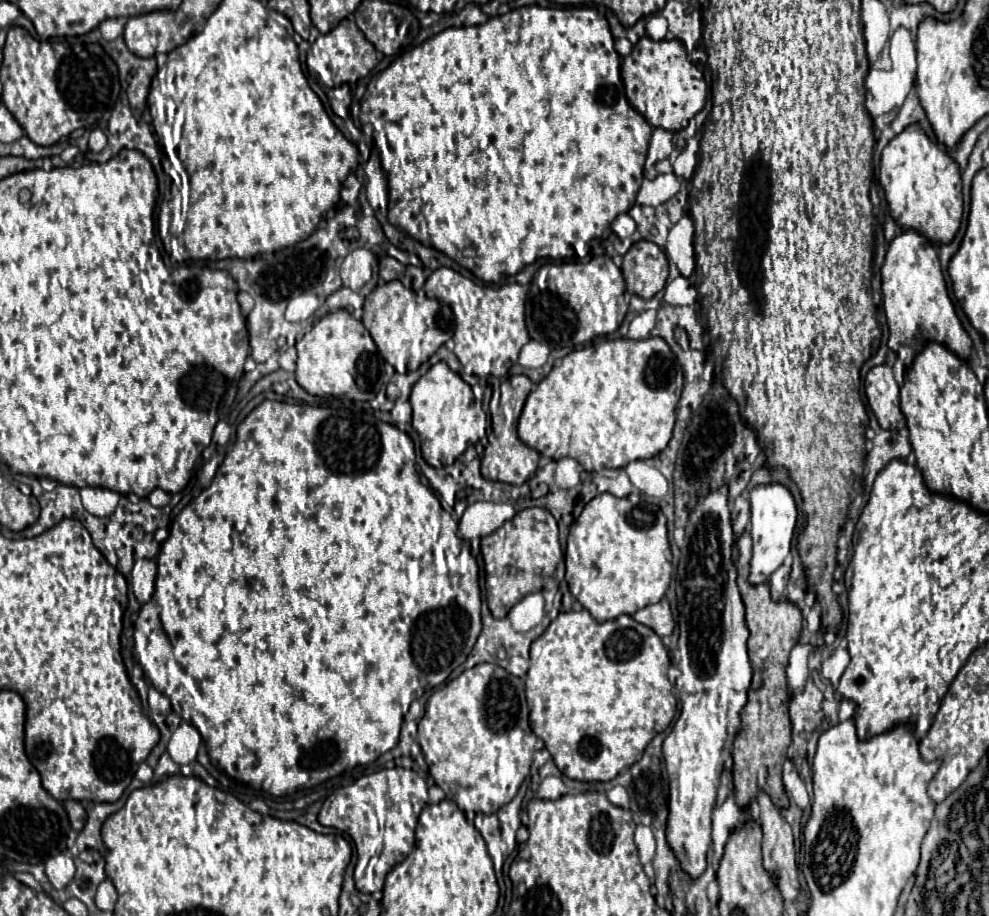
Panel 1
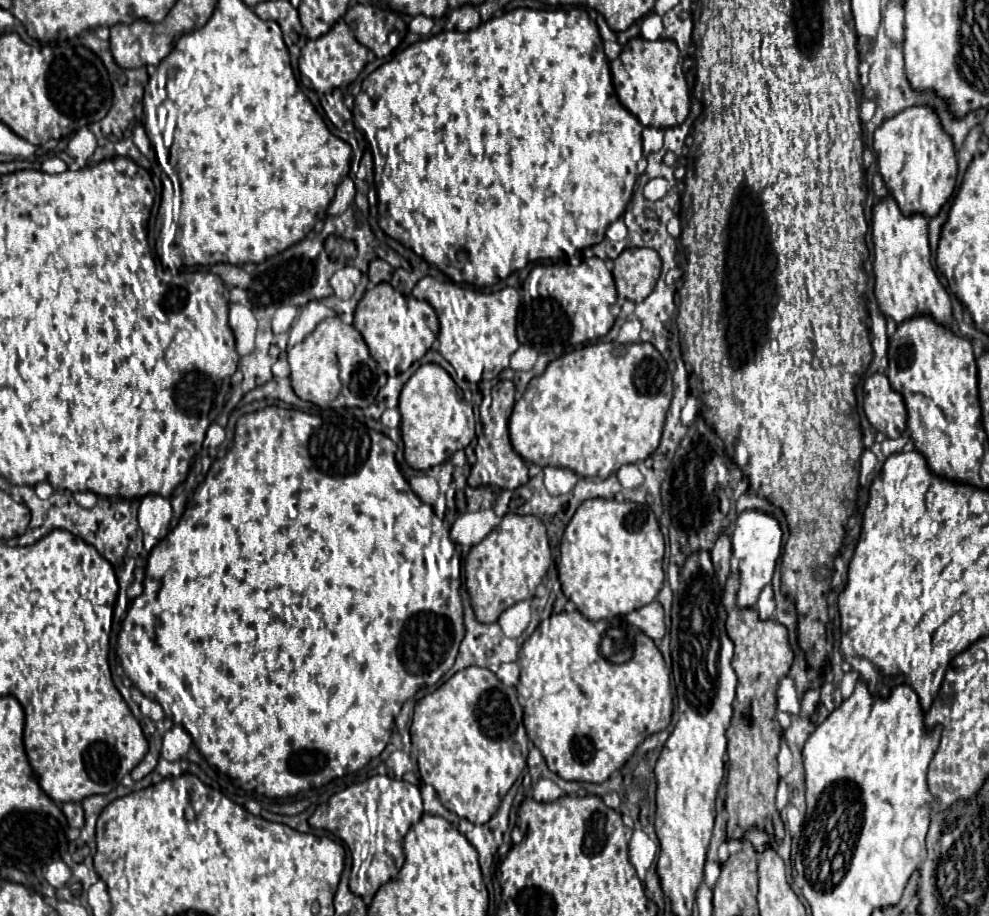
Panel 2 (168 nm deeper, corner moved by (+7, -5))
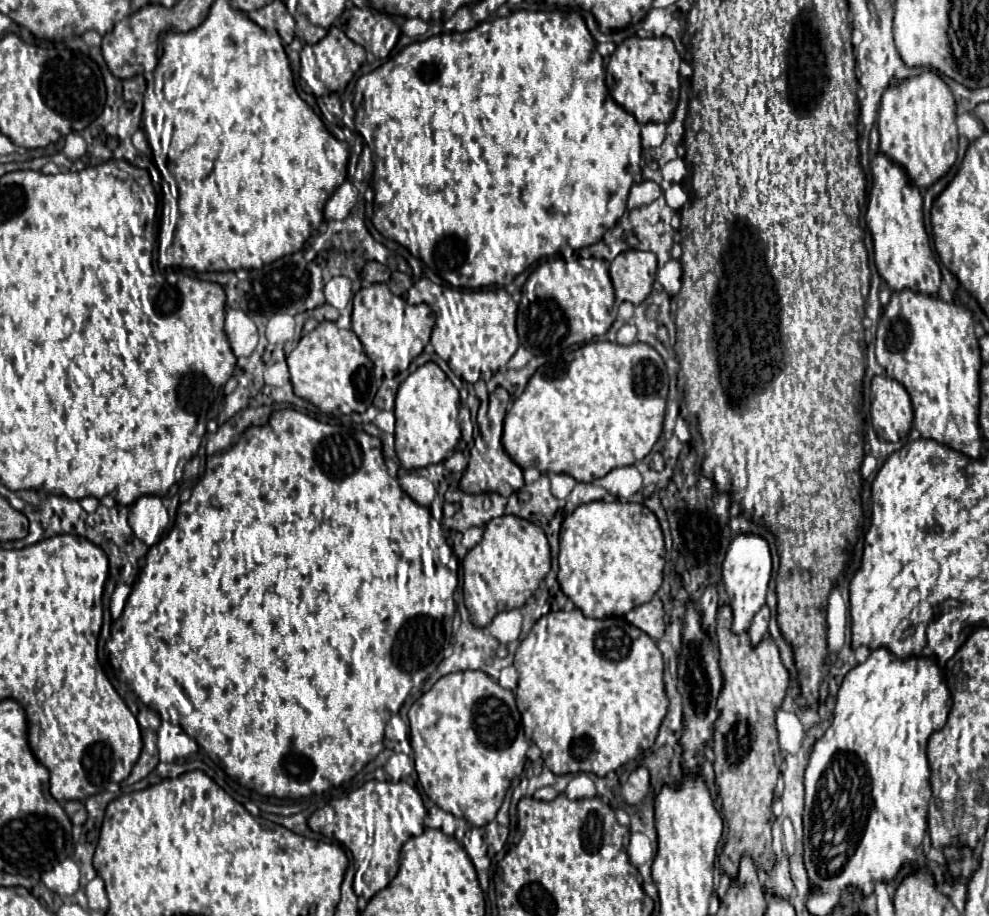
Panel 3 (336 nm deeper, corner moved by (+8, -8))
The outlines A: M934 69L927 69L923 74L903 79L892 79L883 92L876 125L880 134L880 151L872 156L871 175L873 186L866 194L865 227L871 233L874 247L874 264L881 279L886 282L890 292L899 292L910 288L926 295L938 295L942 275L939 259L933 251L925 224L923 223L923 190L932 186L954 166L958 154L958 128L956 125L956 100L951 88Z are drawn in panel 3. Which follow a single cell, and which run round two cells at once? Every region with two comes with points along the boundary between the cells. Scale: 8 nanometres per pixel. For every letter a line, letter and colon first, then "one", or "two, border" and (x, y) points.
A: two, border (880, 151), (882, 150), (896, 161), (906, 171), (909, 179), (922, 190)

